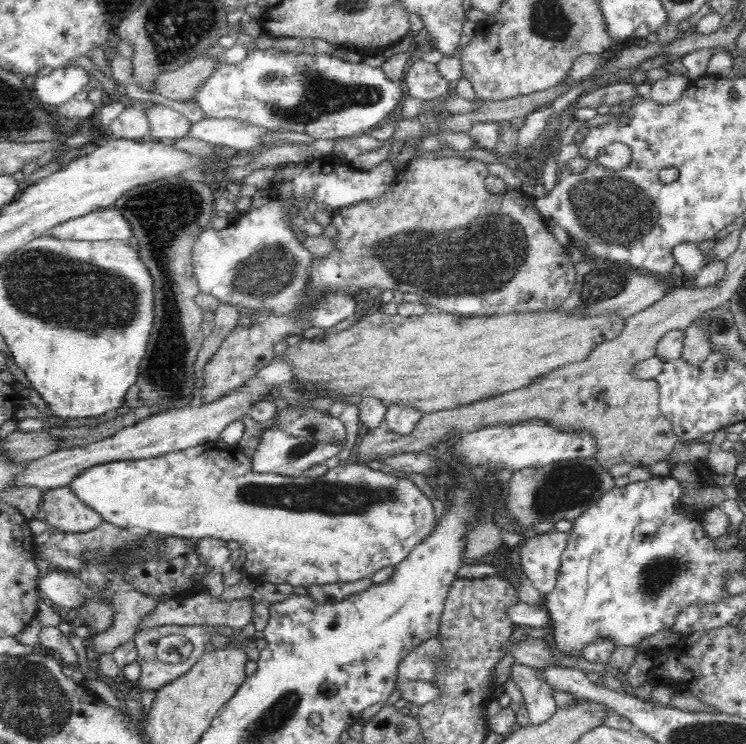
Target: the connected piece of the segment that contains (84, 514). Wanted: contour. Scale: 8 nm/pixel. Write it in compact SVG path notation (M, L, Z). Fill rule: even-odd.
M70 486L47 489L41 508L44 521L64 532L88 532L104 521Z

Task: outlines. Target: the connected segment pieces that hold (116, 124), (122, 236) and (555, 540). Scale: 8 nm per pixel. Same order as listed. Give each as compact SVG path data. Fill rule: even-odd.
M126 102L126 107L120 116L110 122L107 136L116 139L132 139L140 141L149 137L150 124L145 111L131 107Z
M104 208L104 210L92 212L80 218L67 220L54 226L48 234L92 242L130 240L134 236L128 220L114 208Z
M552 530L542 534L526 533L519 546L522 569L543 596L555 589L568 541L568 532Z

